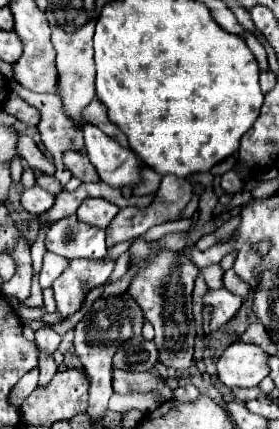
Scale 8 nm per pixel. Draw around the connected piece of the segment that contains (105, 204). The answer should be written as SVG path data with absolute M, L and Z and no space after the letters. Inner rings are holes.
M85 199L77 209L81 221L95 225L99 229L107 229L111 219L119 213L119 207L107 199Z

